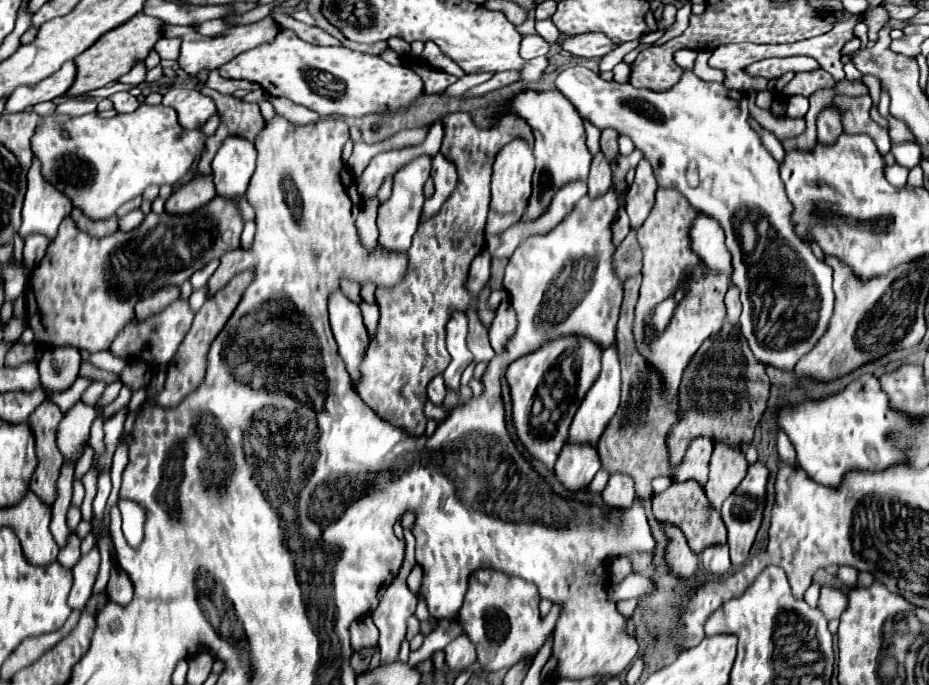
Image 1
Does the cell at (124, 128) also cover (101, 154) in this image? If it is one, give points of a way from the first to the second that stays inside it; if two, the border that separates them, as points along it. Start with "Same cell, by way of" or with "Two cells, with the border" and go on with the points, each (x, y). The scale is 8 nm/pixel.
Same cell, by way of (115, 144)

